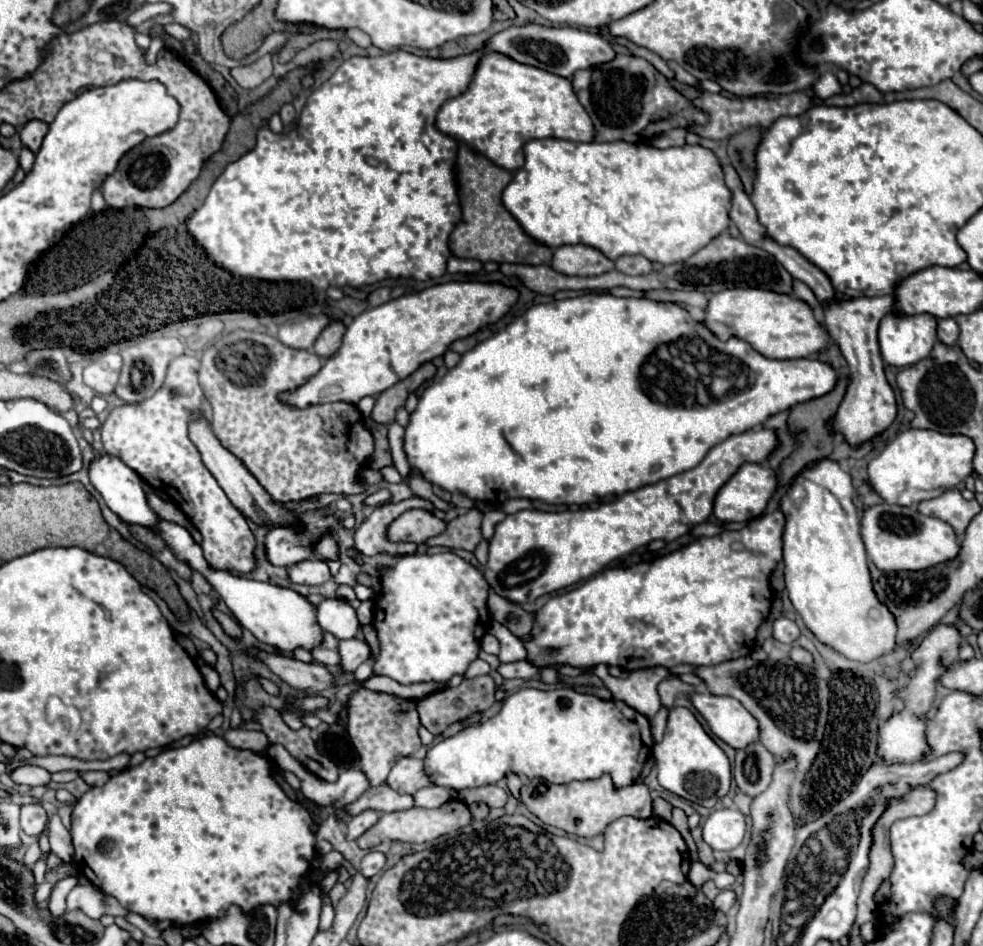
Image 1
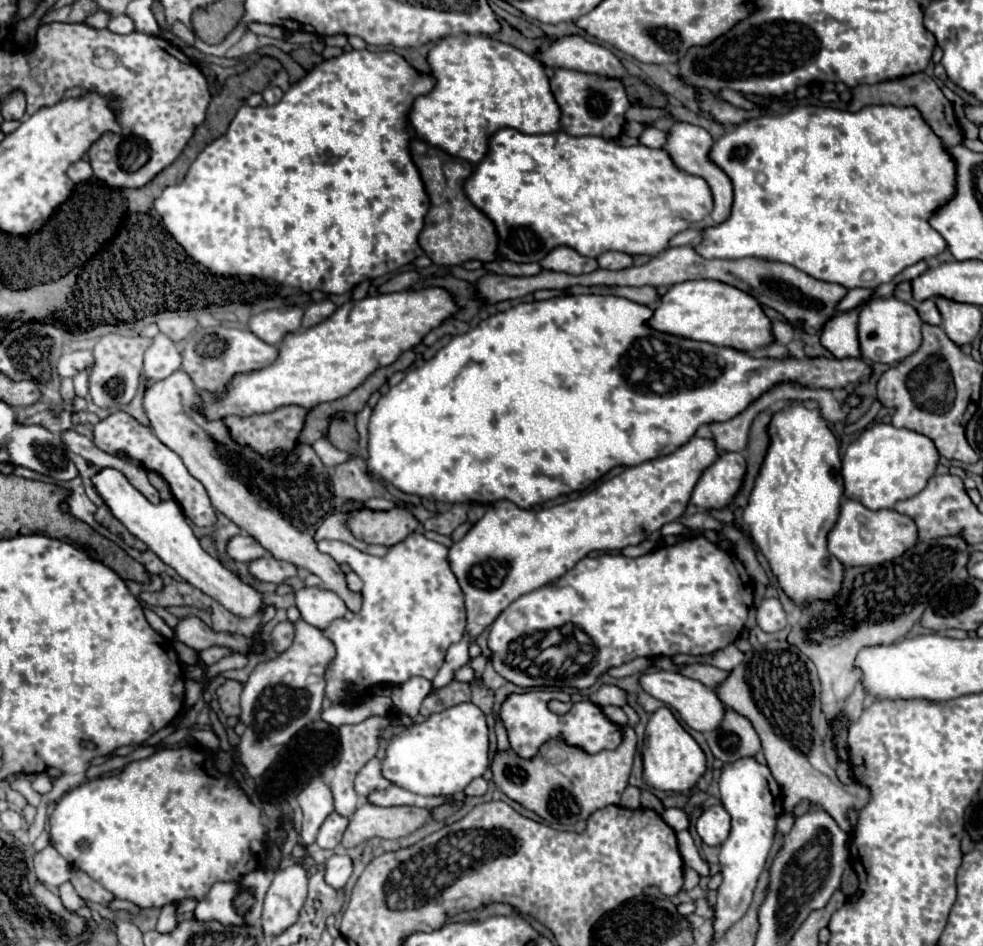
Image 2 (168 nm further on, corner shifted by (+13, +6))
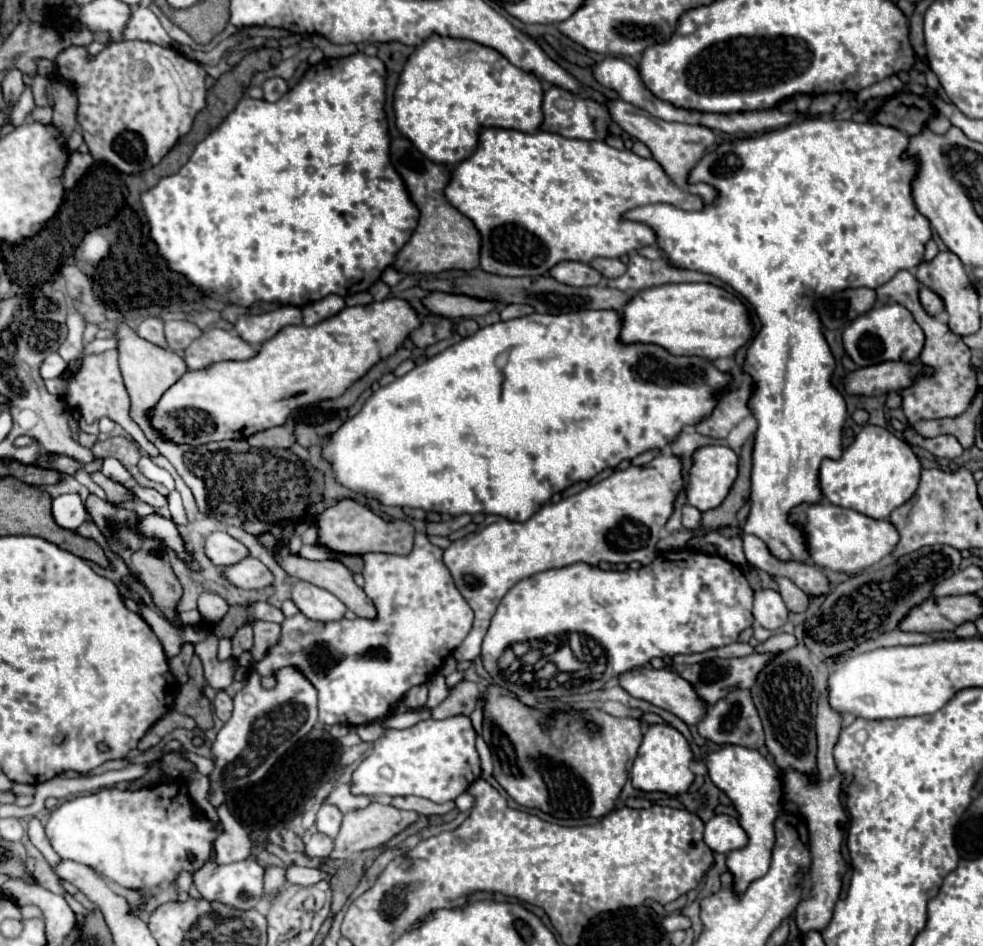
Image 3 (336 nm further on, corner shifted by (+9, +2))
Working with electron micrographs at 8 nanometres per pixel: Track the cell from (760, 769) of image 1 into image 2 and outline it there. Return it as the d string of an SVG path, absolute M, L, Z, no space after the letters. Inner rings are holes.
M726 710L726 718L720 728L708 732L706 738L712 754L722 764L732 764L746 756L754 758L762 750L758 734L752 730L752 724L732 710Z

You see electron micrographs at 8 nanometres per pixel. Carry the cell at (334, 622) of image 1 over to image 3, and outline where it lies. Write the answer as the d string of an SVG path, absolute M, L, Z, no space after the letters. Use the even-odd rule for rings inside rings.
M302 580L294 584L292 600L304 616L318 622L340 620L344 618L344 612L346 612L346 606L334 594Z

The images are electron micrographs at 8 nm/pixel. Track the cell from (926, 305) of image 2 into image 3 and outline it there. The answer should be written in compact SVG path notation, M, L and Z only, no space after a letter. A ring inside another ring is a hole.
M926 286L920 288L920 302L922 302L924 310L926 310L928 314L932 314L932 316L944 310L944 302L942 302L942 298L940 298L936 292L932 292L930 288L926 288Z

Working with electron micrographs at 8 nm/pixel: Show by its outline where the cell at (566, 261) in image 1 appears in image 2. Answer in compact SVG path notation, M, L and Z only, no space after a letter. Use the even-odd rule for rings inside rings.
M558 246L552 252L548 252L542 260L540 266L546 270L554 270L554 272L566 272L566 274L586 274L598 268L596 258L588 258L578 254L574 248L570 246Z

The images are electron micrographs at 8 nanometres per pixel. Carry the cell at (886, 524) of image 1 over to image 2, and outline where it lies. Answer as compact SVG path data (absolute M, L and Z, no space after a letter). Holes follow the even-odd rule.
M844 500L840 508L840 516L832 532L828 534L828 550L844 564L844 566L870 566L876 562L890 562L910 550L918 542L918 528L912 518L890 510L868 510L864 504L856 500Z

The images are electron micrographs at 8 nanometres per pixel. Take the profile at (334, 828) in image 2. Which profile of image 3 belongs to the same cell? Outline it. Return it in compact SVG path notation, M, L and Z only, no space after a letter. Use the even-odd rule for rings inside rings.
M312 834L306 840L304 854L306 858L326 858L332 852L332 838L324 838L324 834Z

